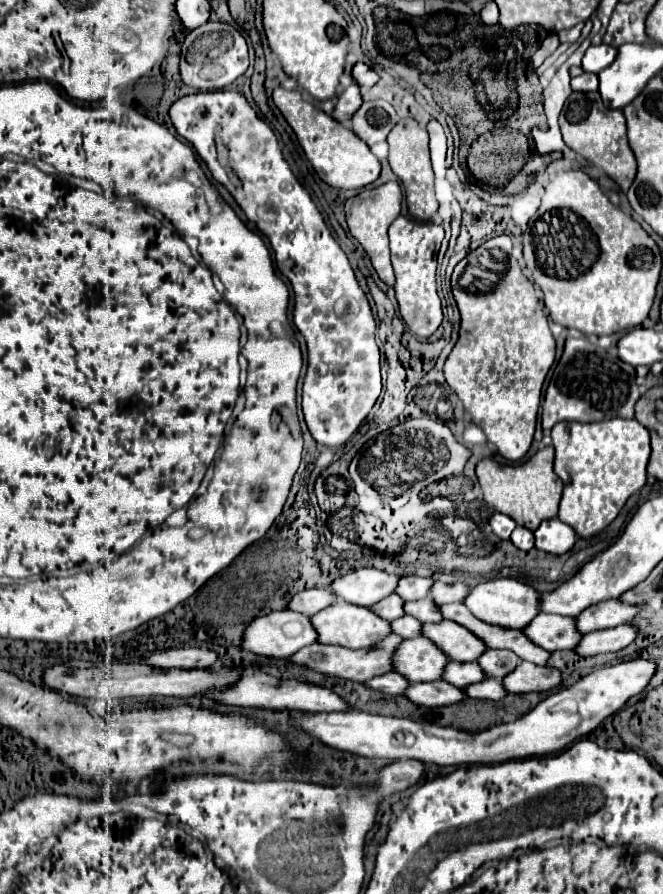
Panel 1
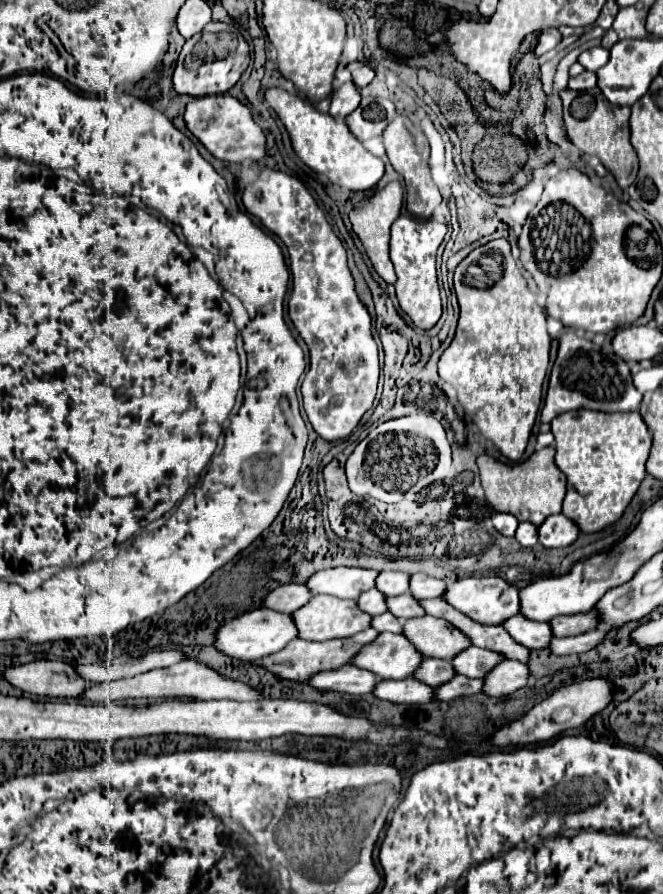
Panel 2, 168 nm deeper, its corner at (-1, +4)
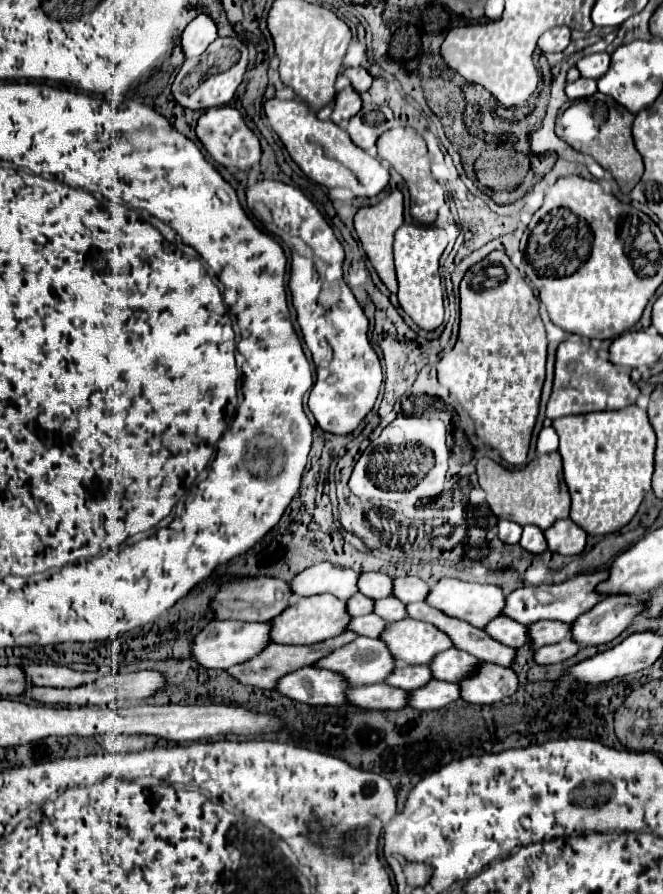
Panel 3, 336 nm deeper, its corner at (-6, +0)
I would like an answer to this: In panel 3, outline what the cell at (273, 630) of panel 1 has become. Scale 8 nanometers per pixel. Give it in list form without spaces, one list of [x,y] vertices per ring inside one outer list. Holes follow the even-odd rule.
[[[214,620],[208,622],[192,640],[192,660],[196,660],[204,668],[220,668],[226,670],[234,664],[246,662],[254,658],[258,652],[264,650],[266,644],[270,644],[270,624],[268,622],[234,622],[234,620]]]

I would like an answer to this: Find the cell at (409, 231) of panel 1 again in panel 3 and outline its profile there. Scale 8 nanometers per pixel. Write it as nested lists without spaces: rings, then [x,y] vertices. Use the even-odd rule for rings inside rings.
[[[402,224],[395,232],[394,265],[398,276],[398,302],[422,330],[436,330],[444,322],[443,287],[438,274],[438,260],[446,246],[448,236],[436,226]]]

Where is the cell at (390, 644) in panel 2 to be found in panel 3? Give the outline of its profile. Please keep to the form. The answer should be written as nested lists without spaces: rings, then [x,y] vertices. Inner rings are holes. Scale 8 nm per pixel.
[[[356,638],[354,642],[330,652],[316,668],[326,668],[350,682],[350,686],[376,684],[394,670],[396,660],[388,652],[386,644],[378,638]]]

